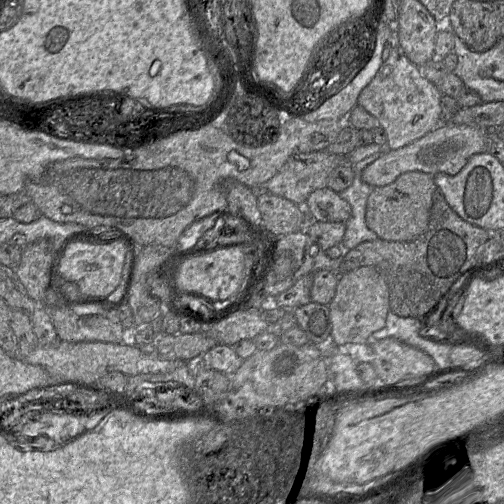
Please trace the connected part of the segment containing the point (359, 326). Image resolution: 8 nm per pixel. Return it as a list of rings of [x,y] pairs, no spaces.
[[[359,267],[339,275],[335,295],[328,304],[331,338],[337,346],[366,343],[369,336],[385,326],[389,308],[387,284],[373,267]]]

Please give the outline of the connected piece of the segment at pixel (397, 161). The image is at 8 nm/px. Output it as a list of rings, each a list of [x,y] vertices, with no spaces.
[[[440,123],[422,138],[398,149],[383,148],[377,160],[361,172],[363,182],[373,187],[382,187],[394,182],[401,174],[411,171],[424,172],[429,175],[445,173],[456,175],[471,156],[487,152],[487,129],[480,127]]]

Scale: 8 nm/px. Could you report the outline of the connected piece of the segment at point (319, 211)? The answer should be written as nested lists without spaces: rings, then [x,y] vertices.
[[[327,186],[310,193],[302,207],[312,220],[321,222],[345,223],[351,215],[350,205]]]

